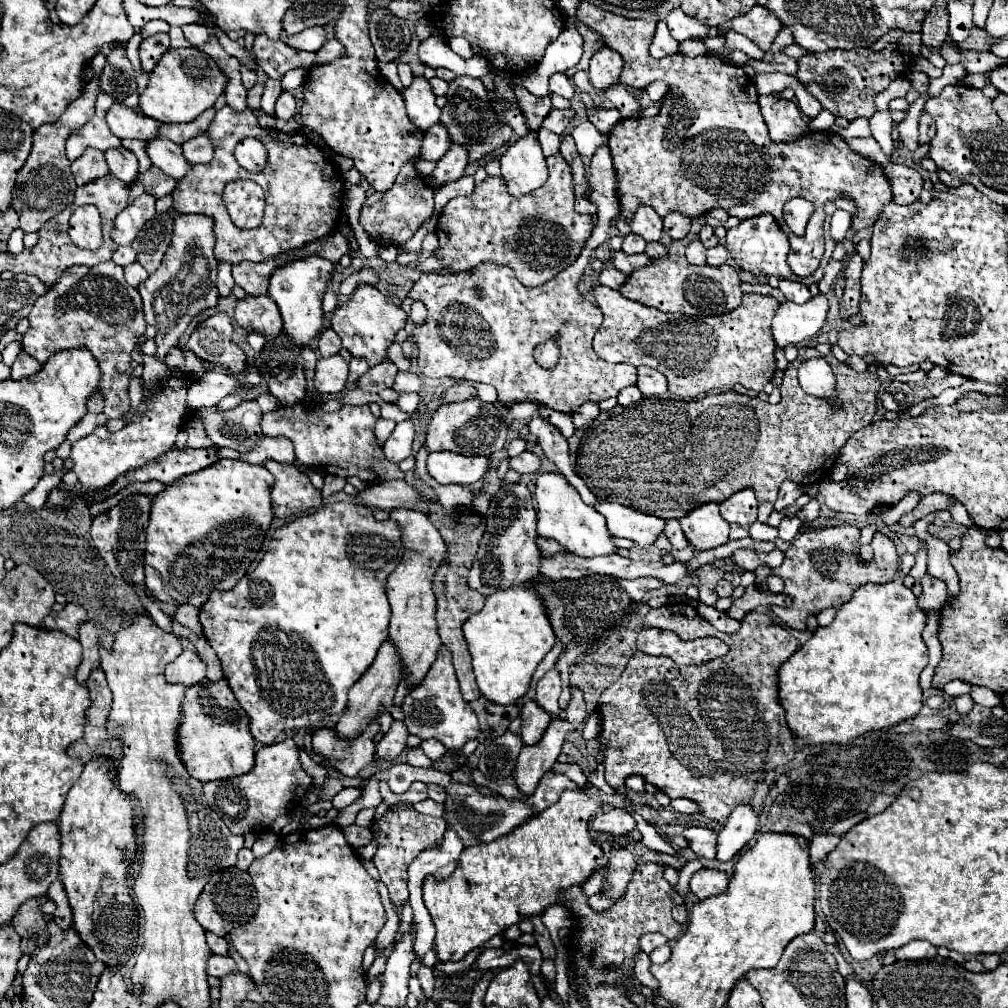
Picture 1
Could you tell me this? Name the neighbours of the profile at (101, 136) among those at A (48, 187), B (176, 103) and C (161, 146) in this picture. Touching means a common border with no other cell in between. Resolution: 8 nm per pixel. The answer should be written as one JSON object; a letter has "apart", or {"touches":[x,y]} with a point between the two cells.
{"A":{"touches":[80,128]},"B":"apart","C":"apart"}

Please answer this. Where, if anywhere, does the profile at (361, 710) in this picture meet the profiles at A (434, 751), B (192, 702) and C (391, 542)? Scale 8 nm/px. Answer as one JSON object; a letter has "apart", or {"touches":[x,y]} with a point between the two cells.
{"A":"apart","B":"apart","C":{"touches":[361,676]}}

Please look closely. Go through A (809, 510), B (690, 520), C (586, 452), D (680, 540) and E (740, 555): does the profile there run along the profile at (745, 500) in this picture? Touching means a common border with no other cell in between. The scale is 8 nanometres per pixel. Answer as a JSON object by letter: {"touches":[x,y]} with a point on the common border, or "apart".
{"A":"apart","B":{"touches":[722,515]},"C":{"touches":[742,489]},"D":"apart","E":"apart"}

